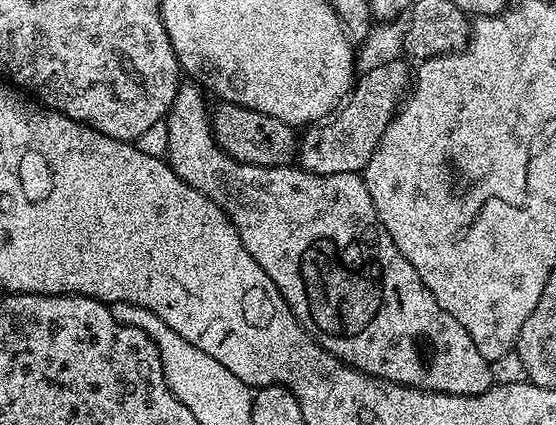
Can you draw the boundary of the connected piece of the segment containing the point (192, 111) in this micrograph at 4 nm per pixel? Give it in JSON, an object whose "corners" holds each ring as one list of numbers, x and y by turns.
{"corners":[[191,81,184,82,176,92,165,120,169,133,165,158,181,181,209,197,229,217,253,261,269,273,273,285,277,285,311,338,350,367,378,379,450,395,480,395,488,391,493,385,489,360,477,353,473,337,437,305,437,297,425,289,417,269,388,240,362,174,318,175,298,165,262,167,229,157,211,134,211,111,202,93]]}

